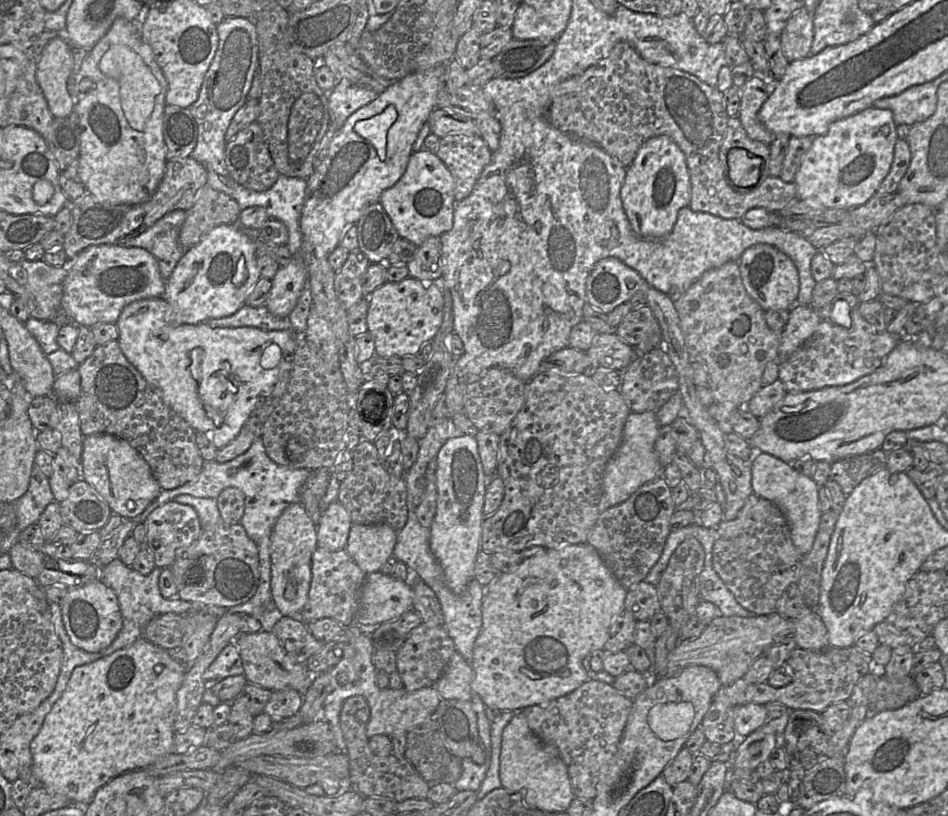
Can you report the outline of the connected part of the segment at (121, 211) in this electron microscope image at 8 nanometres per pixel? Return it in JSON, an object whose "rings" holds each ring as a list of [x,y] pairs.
{"rings":[[[189,156],[167,161],[165,174],[157,190],[150,199],[143,203],[132,205],[102,203],[97,201],[91,194],[85,193],[70,205],[71,226],[64,236],[62,245],[67,261],[72,261],[90,246],[124,244],[147,230],[157,220],[173,210],[187,211],[194,204],[197,192],[206,184],[207,171],[205,167]]]}

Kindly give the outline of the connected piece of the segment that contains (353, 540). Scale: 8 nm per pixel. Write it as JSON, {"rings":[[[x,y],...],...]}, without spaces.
{"rings":[[[352,524],[345,550],[365,574],[380,571],[393,555],[397,532],[386,524]]]}

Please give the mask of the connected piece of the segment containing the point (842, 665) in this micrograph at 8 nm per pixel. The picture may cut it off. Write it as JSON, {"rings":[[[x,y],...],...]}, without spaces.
{"rings":[[[855,645],[846,648],[827,647],[823,650],[806,650],[796,647],[789,655],[786,664],[793,671],[793,680],[786,686],[774,687],[767,682],[753,683],[740,678],[729,686],[721,686],[714,696],[715,701],[723,704],[743,705],[758,703],[766,705],[777,701],[789,710],[810,709],[822,713],[828,706],[846,701],[851,696],[858,681],[872,671],[871,654],[867,654]]]}

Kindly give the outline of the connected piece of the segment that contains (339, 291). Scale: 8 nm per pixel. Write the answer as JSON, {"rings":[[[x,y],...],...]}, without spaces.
{"rings":[[[359,249],[349,252],[343,266],[336,271],[334,288],[342,306],[348,310],[362,298],[363,278],[370,261]]]}

